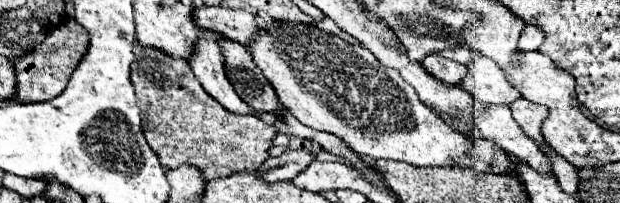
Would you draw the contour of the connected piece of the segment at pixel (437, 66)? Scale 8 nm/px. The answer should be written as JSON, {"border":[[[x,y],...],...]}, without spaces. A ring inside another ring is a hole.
{"border":[[[430,54],[428,58],[422,60],[422,66],[424,66],[426,70],[430,70],[432,76],[444,80],[446,84],[460,84],[462,78],[464,78],[466,72],[468,72],[468,66],[466,66],[466,64],[448,60],[448,58],[444,58],[442,54]]]}

